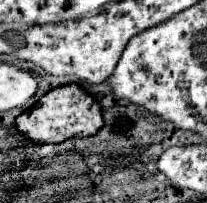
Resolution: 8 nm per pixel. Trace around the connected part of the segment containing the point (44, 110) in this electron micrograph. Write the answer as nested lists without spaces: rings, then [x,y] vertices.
[[[66,84],[50,90],[30,110],[20,114],[16,118],[16,126],[24,136],[28,136],[38,144],[60,144],[68,138],[94,136],[104,126],[104,118],[102,118],[102,108],[94,96],[90,96],[78,84]]]

